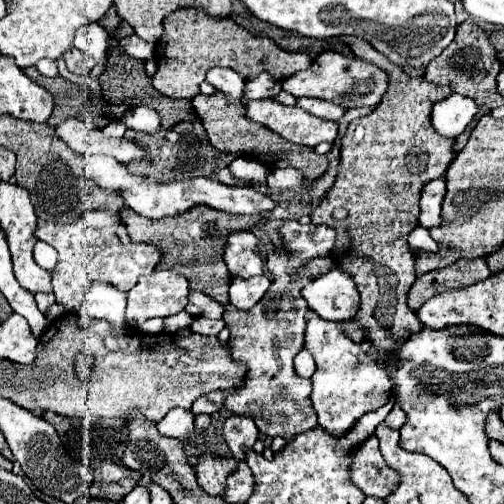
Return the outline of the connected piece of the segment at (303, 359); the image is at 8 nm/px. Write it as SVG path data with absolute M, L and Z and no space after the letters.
M305 349L295 357L295 371L297 371L297 375L307 377L307 379L315 373L315 361L311 359L311 355Z

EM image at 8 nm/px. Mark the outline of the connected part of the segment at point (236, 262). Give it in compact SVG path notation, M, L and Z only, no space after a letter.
M251 231L231 233L225 249L225 263L229 267L229 273L237 279L263 275L265 259L259 253L259 245L259 239Z

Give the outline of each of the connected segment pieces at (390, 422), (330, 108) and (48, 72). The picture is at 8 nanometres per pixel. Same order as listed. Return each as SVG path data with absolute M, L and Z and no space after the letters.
M393 405L391 413L387 415L385 423L392 429L399 430L405 423L405 415L403 415L403 409L399 405Z
M301 97L297 101L297 107L305 109L307 113L311 113L319 119L331 119L331 121L339 121L339 117L345 113L343 107L333 105L329 101L323 101L323 99L313 99L313 97Z
M41 59L35 67L37 67L37 71L39 71L41 75L45 75L45 77L57 77L57 75L59 75L59 73L57 73L57 63L51 61L51 59Z

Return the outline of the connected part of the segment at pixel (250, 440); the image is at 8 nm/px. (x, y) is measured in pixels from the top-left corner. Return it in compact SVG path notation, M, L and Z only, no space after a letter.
M231 415L223 423L223 439L227 441L235 459L243 459L243 451L251 449L253 443L259 439L259 429L251 417Z

